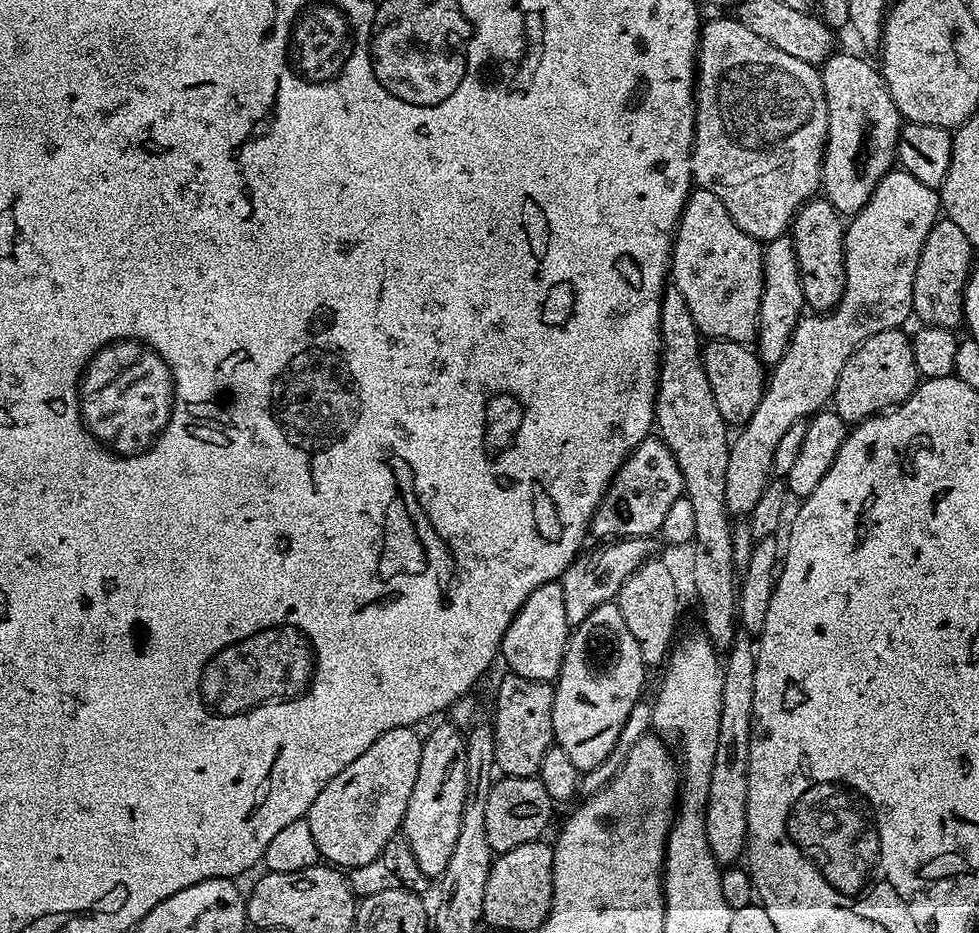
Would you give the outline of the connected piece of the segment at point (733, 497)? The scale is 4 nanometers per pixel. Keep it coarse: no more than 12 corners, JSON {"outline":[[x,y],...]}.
{"outline":[[903,170],[844,233],[846,290],[804,314],[726,462],[747,517],[794,422],[831,401],[866,338],[913,315],[914,270],[941,219]]}

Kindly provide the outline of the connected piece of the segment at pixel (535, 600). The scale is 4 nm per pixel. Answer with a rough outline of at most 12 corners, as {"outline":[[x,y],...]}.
{"outline":[[560,580],[526,598],[502,638],[511,675],[552,682],[569,635]]}

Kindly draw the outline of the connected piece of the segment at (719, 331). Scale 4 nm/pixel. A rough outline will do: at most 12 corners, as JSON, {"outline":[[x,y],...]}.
{"outline":[[688,194],[670,280],[701,337],[757,339],[761,241]]}

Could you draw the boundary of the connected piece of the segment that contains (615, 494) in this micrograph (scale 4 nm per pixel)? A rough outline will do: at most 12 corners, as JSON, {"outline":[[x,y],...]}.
{"outline":[[659,435],[622,462],[592,516],[604,542],[655,537],[682,495]]}

